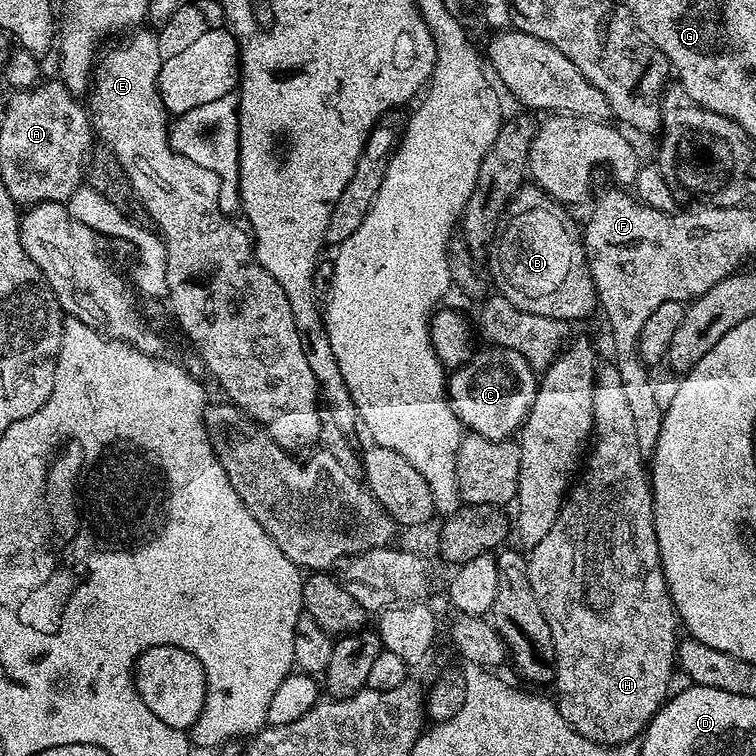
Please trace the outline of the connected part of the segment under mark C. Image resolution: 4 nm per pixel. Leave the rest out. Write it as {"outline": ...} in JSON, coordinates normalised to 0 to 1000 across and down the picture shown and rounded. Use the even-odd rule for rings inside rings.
{"outline":[[[646,458],[642,462],[642,466],[631,464],[620,480],[597,488],[590,503],[590,522],[598,534],[601,548],[615,567],[636,575],[638,579],[671,582],[687,573],[688,562],[698,552],[698,544],[709,525],[712,492],[701,484],[701,479],[696,479],[696,474],[690,474],[690,468],[685,468],[685,463],[655,458]]]}

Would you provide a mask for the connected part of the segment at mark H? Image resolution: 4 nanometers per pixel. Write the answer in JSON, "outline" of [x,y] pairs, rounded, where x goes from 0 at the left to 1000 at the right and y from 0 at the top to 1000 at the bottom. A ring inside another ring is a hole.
{"outline":[[[795,480],[788,488],[783,563],[786,581],[782,583],[775,612],[771,615],[765,634],[755,642],[746,667],[741,671],[741,679],[733,696],[728,696],[722,712],[717,712],[717,717],[712,717],[712,722],[706,722],[697,731],[696,739],[698,742],[698,769],[706,780],[706,791],[712,791],[712,802],[720,810],[722,823],[728,828],[728,839],[733,849],[733,865],[735,866],[733,911],[735,910],[737,921],[734,921],[733,930],[735,938],[743,944],[743,950],[753,960],[765,971],[775,975],[776,979],[800,987],[813,987],[829,984],[832,979],[843,978],[886,919],[884,909],[889,905],[889,888],[893,890],[897,884],[897,840],[894,841],[897,816],[894,803],[889,799],[889,788],[884,783],[878,755],[873,747],[873,729],[862,689],[862,648],[860,630],[854,623],[854,604],[844,595],[844,578],[839,570],[839,552],[836,552],[833,536],[828,528],[828,511],[823,511],[823,500],[817,495],[813,480]]]}

